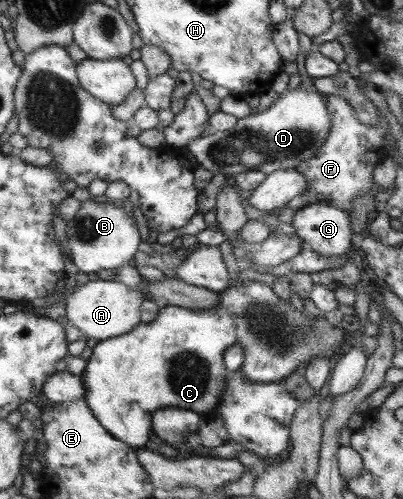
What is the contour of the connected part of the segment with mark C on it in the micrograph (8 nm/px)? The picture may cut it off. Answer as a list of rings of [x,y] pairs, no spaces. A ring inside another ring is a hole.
[[[244,280],[238,283],[238,285],[226,287],[224,291],[218,293],[218,305],[212,307],[212,309],[192,310],[176,305],[159,307],[158,315],[156,315],[152,321],[147,323],[139,322],[126,334],[98,341],[94,348],[92,348],[92,354],[90,354],[87,365],[79,375],[82,386],[84,386],[83,401],[90,411],[92,411],[92,415],[94,415],[96,421],[102,425],[102,428],[106,429],[106,432],[110,433],[116,440],[123,442],[133,449],[140,446],[144,447],[147,441],[146,431],[149,429],[151,429],[164,443],[174,445],[176,442],[184,442],[190,435],[193,436],[196,434],[203,417],[211,416],[214,409],[216,409],[216,405],[220,402],[220,395],[224,393],[224,387],[226,387],[227,371],[223,364],[223,351],[226,350],[228,346],[236,344],[236,346],[239,346],[242,350],[243,361],[239,369],[240,373],[242,373],[242,377],[248,379],[248,381],[258,383],[281,382],[290,372],[294,372],[298,364],[310,362],[313,358],[328,360],[330,356],[336,354],[340,349],[340,342],[344,340],[345,334],[345,331],[339,325],[330,321],[330,316],[323,315],[322,317],[316,317],[316,315],[306,313],[305,310],[301,312],[296,311],[289,302],[286,303],[286,301],[282,301],[282,299],[278,298],[278,295],[274,294],[274,291],[266,284],[258,281]]]

